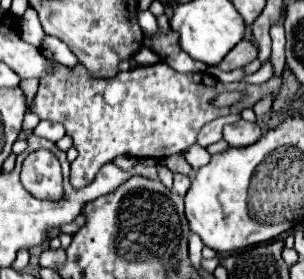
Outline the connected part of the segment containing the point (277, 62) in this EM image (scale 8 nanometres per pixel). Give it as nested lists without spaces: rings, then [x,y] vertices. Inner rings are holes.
[[[284,16],[272,26],[270,36],[272,36],[272,58],[270,58],[270,62],[272,62],[274,78],[280,78],[282,76],[282,70],[286,66]]]

